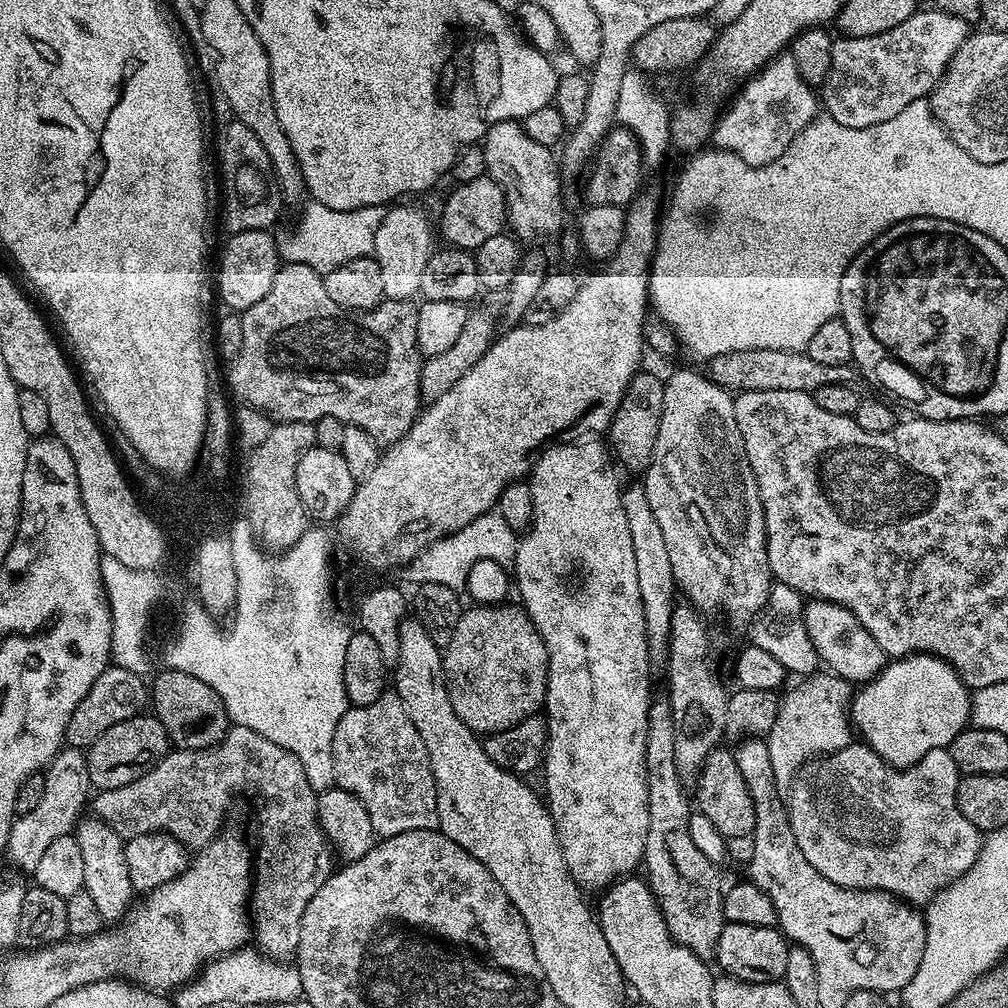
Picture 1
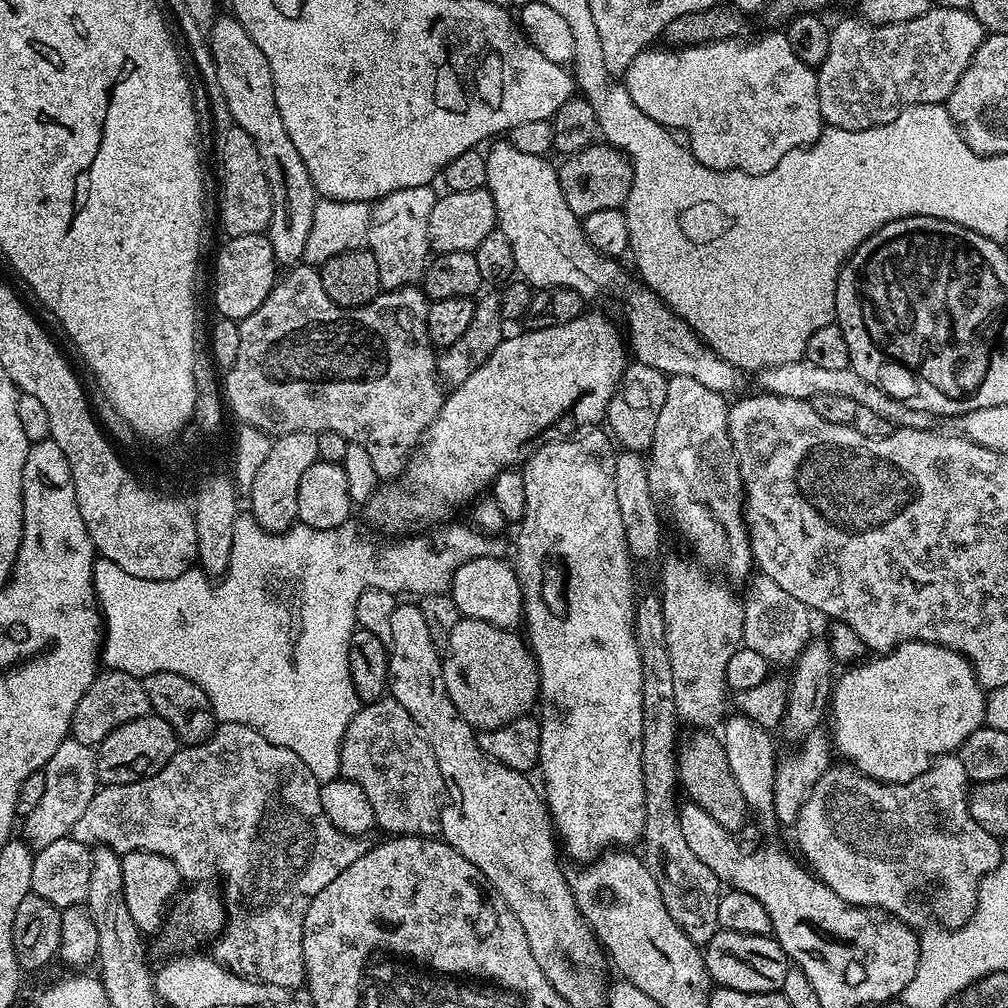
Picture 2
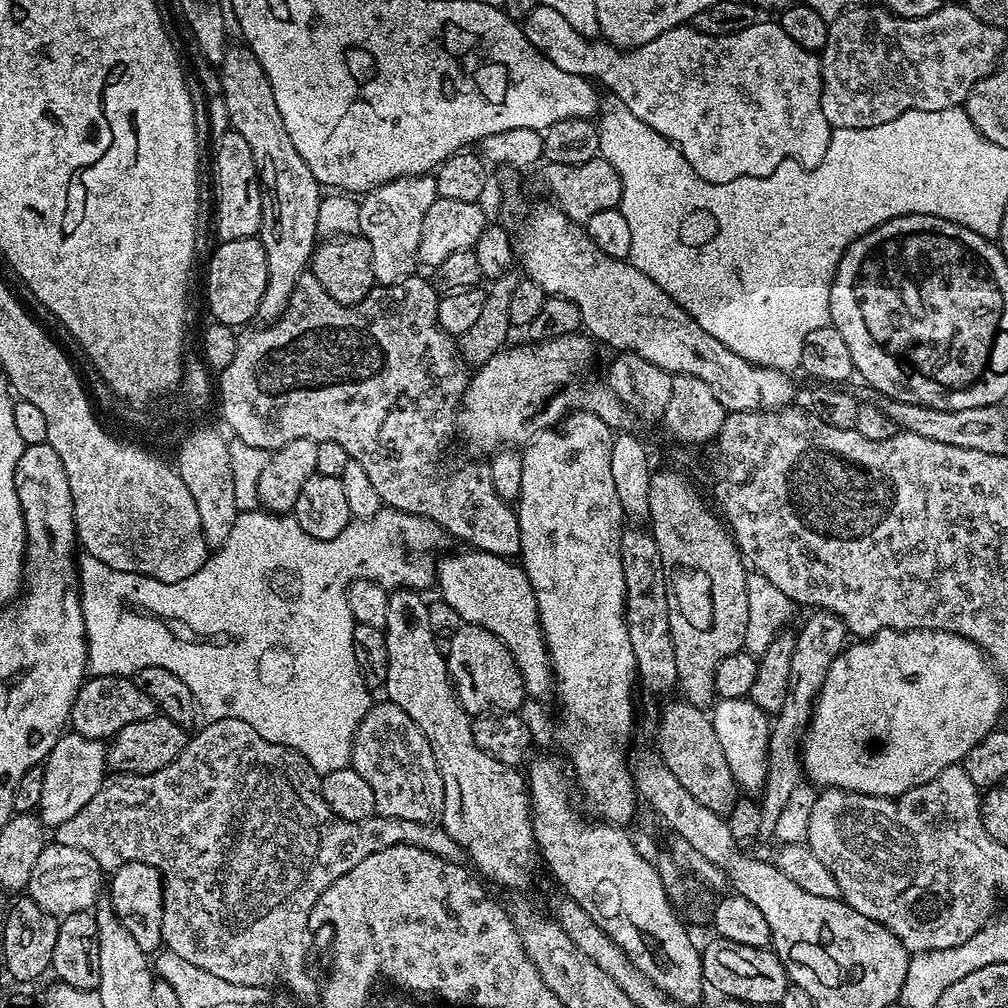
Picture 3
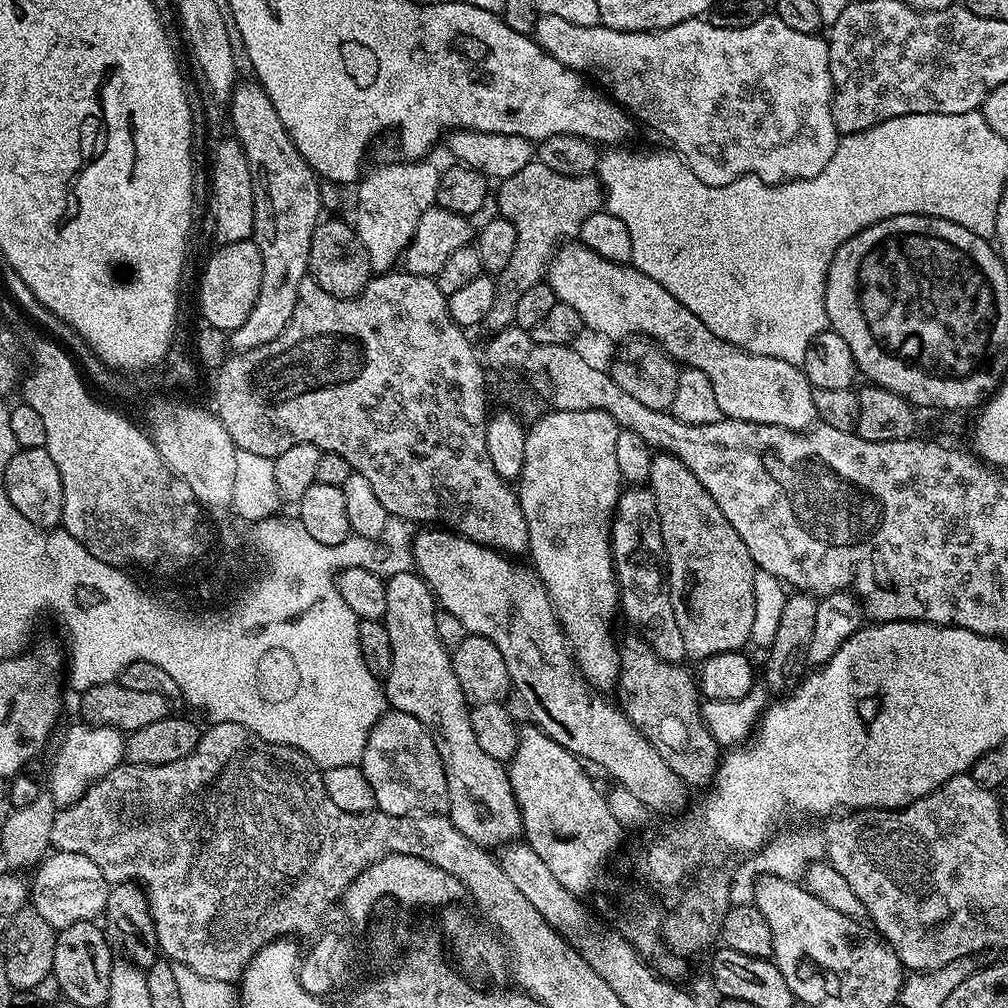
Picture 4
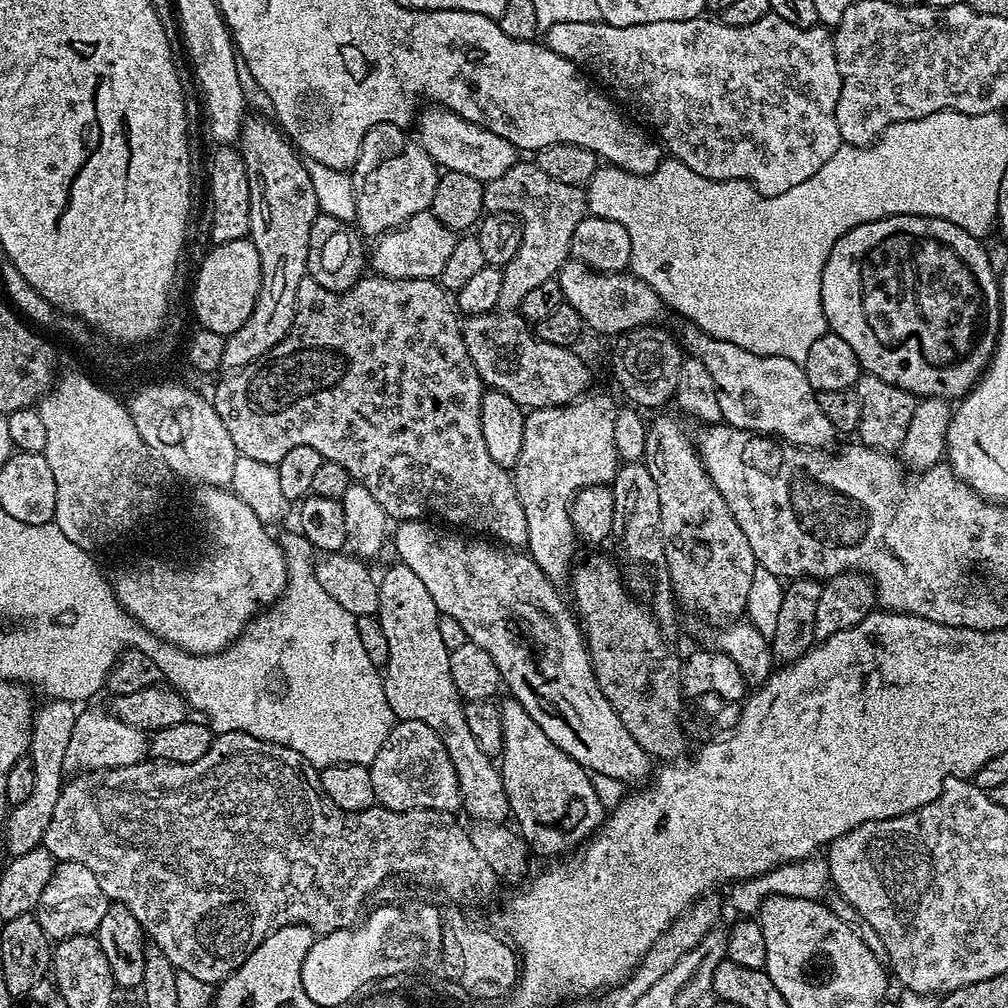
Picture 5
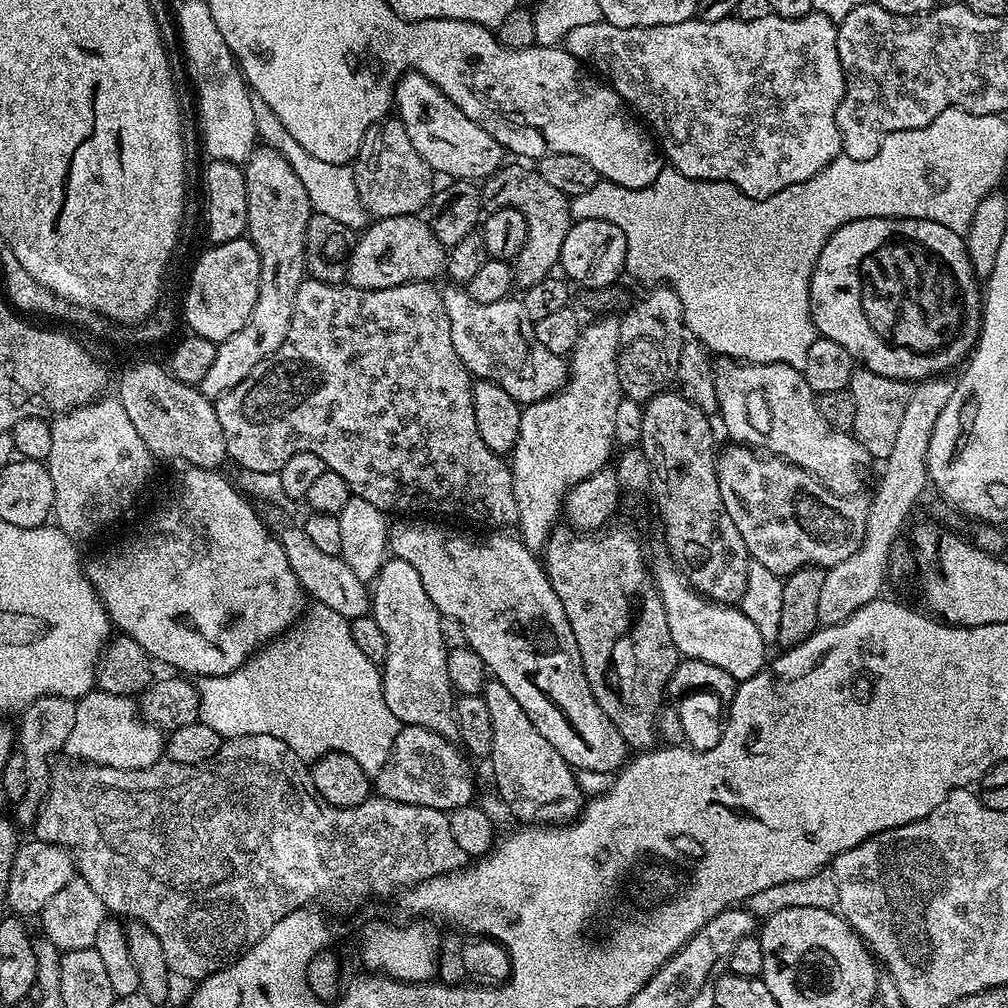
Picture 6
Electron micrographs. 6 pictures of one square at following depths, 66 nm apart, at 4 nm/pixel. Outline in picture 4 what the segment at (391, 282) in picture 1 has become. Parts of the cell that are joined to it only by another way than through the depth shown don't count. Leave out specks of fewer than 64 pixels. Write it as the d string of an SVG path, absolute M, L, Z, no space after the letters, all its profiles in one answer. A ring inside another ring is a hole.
M401 159L401 164L384 164L365 175L355 185L356 220L354 227L366 254L370 258L373 273L383 274L397 267L408 243L412 241L418 218L426 209L436 204L436 191L441 169L427 164L427 159Z

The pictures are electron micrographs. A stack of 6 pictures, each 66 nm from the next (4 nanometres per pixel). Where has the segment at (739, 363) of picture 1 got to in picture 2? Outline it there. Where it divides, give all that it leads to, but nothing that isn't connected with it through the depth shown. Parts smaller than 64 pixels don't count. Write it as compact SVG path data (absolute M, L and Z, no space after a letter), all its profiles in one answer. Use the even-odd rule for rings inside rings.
M803 359L798 362L782 362L782 366L770 366L759 369L755 373L756 384L761 393L782 398L794 398L795 400L812 401L814 394L843 394L845 398L854 398L854 402L860 408L874 410L874 414L886 418L893 429L905 428L906 430L926 430L932 428L934 417L926 410L914 410L914 406L906 406L898 398L886 394L874 382L866 382L862 374L858 374L851 366L846 370L825 370L822 366L814 366L814 362Z

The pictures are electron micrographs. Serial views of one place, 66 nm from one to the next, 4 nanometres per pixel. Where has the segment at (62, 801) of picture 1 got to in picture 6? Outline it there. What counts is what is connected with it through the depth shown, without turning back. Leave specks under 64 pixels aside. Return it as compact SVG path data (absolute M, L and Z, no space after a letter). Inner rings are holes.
M93 690L76 701L74 730L70 730L70 738L66 738L64 752L80 762L118 770L142 770L161 763L166 752L166 736L140 717L140 709L133 697Z

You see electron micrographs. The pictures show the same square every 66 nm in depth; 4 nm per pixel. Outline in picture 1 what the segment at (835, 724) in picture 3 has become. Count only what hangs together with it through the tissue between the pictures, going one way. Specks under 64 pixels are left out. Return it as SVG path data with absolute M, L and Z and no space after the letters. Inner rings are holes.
M925 652L902 656L885 663L883 670L853 695L851 704L851 723L859 739L894 768L909 768L926 758L930 750L947 748L961 730L969 727L971 714L970 690L960 675L949 666L947 660L928 656Z

